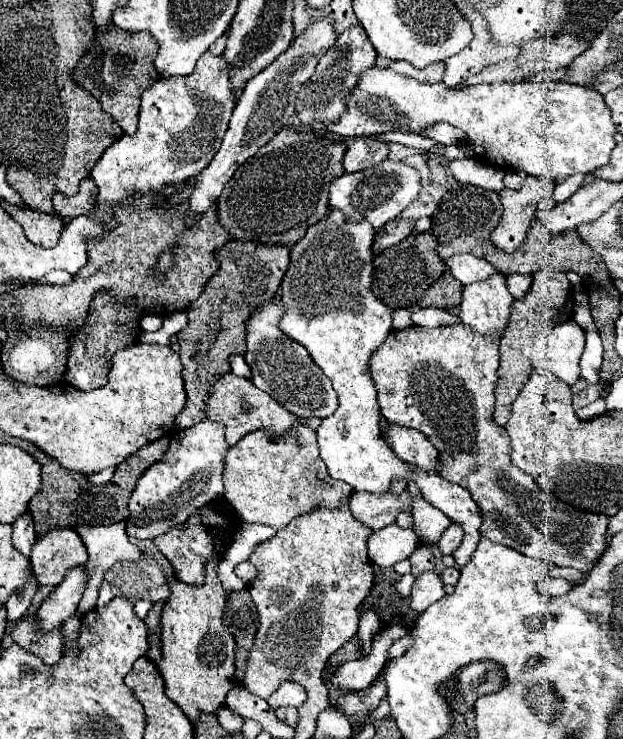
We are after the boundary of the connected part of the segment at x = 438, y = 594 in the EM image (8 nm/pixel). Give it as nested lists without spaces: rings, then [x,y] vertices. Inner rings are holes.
[[[424,572],[412,588],[410,596],[410,606],[414,612],[422,614],[430,604],[440,600],[444,596],[444,584],[440,582],[440,576],[436,572]]]

